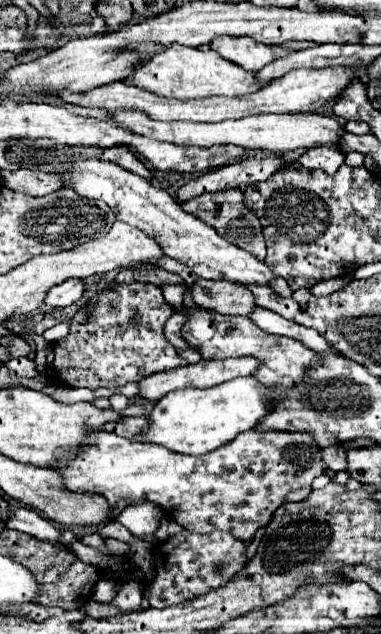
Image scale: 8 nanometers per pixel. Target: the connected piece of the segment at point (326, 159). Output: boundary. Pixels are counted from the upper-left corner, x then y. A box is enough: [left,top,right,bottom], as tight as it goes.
[297,146,345,174]

